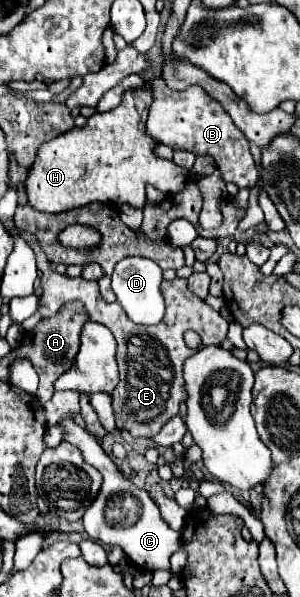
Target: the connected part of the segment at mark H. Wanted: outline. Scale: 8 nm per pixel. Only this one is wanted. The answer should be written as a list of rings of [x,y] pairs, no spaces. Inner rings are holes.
[[[145,80],[141,88],[127,90],[121,104],[113,110],[101,114],[95,112],[85,126],[73,126],[69,132],[45,142],[39,148],[37,160],[25,182],[27,202],[35,210],[51,214],[92,202],[111,207],[129,204],[134,208],[143,208],[147,202],[147,185],[166,195],[182,191],[187,184],[189,170],[157,156],[155,146],[159,142],[147,134],[145,120],[151,102],[151,84]]]

